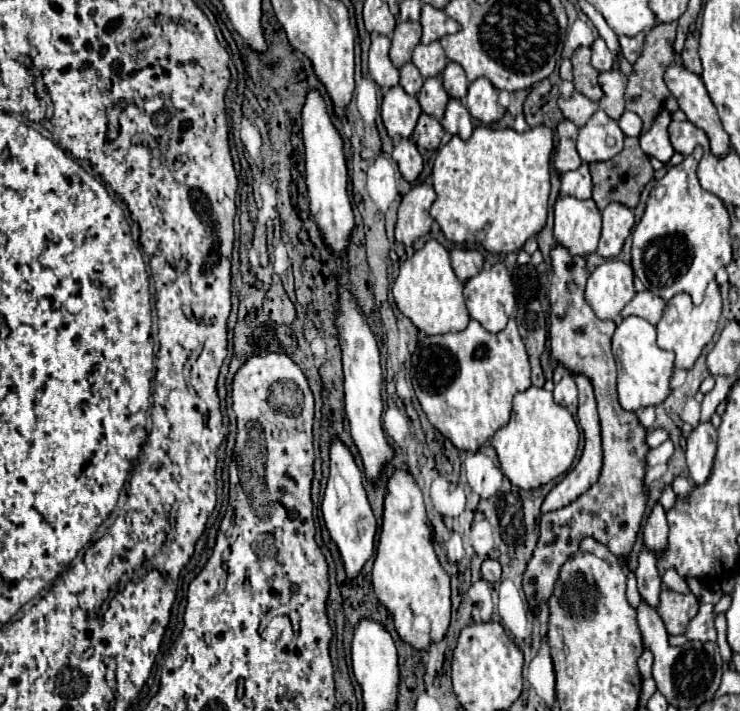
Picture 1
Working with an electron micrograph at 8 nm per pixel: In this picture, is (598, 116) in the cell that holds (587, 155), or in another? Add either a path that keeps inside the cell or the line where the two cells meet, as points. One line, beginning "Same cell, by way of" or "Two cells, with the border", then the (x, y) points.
Same cell, by way of (585, 135)

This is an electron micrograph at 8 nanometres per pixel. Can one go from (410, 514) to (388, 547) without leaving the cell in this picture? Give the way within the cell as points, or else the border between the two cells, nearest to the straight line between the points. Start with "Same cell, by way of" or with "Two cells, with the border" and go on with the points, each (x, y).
Same cell, by way of (395, 531)

